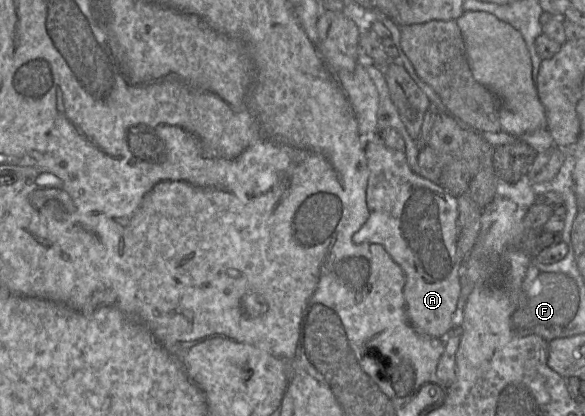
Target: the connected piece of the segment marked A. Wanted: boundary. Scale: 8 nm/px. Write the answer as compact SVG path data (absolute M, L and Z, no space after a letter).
M375 134L365 142L368 164L366 203L369 217L353 236L355 244L372 242L381 244L405 274L403 295L407 317L416 331L433 338L445 339L453 329L452 317L457 310L461 293L461 267L464 261L457 250L457 198L442 187L416 174L410 168L406 154L392 150L384 144L381 135Z

